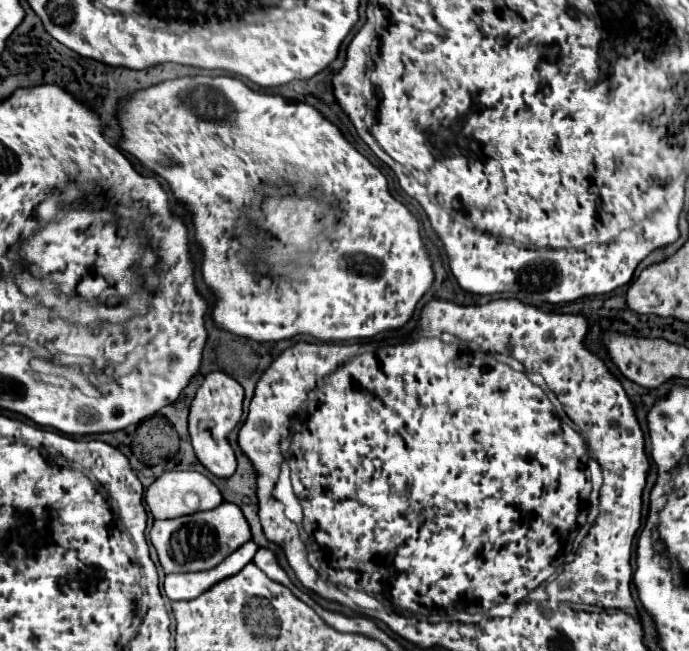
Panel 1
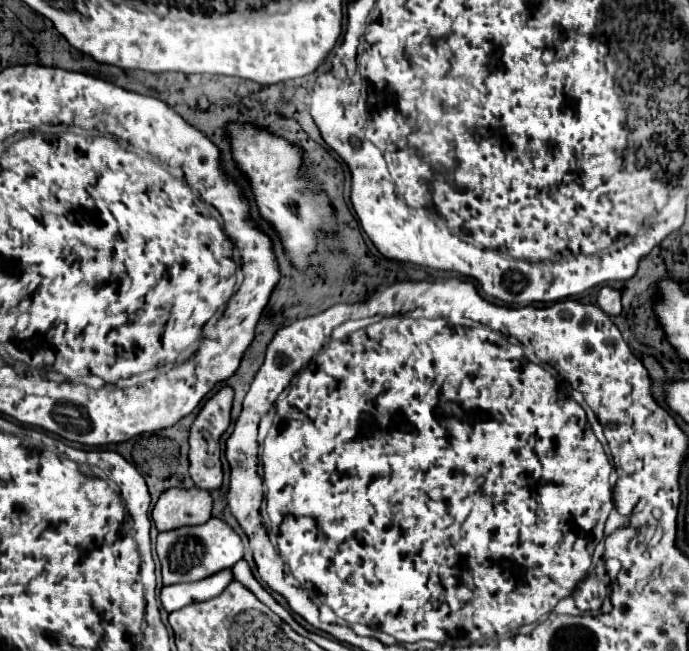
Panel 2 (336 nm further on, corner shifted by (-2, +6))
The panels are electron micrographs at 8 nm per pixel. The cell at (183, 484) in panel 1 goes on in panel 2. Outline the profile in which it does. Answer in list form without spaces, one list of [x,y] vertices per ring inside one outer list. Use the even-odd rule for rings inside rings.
[[[170,488],[158,498],[152,510],[152,520],[158,532],[168,532],[182,526],[204,524],[210,520],[210,512],[212,512],[210,492],[200,492],[198,488],[190,490]]]

